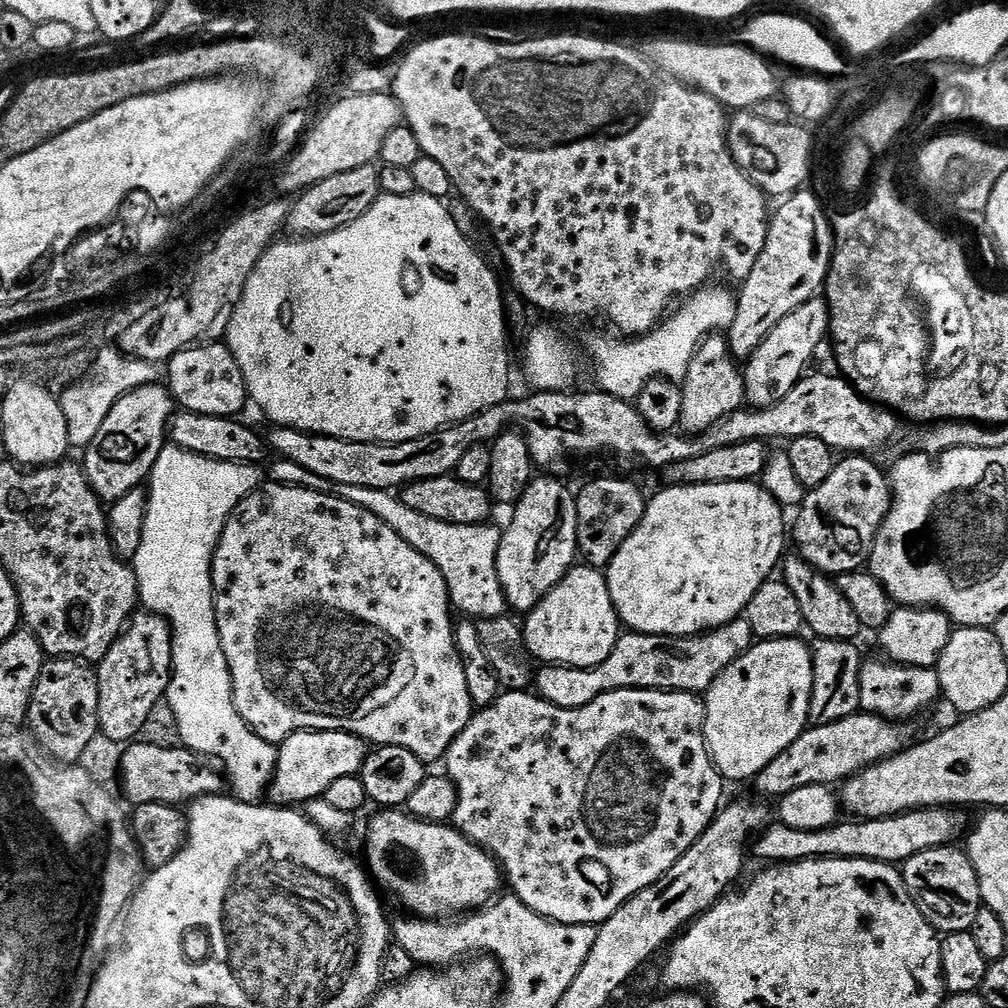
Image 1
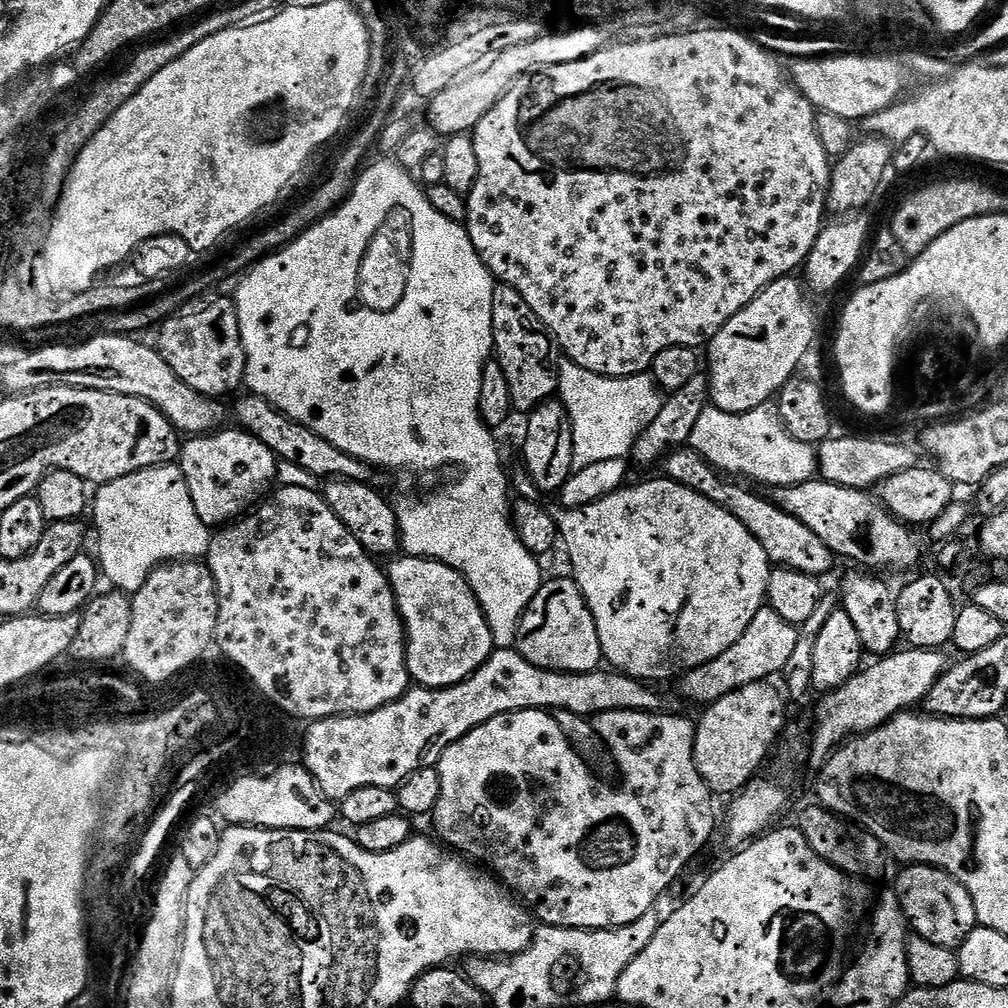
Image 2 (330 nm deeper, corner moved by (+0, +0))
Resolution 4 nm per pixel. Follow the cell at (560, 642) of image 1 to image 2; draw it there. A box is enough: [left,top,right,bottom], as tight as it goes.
[515,579,601,672]

